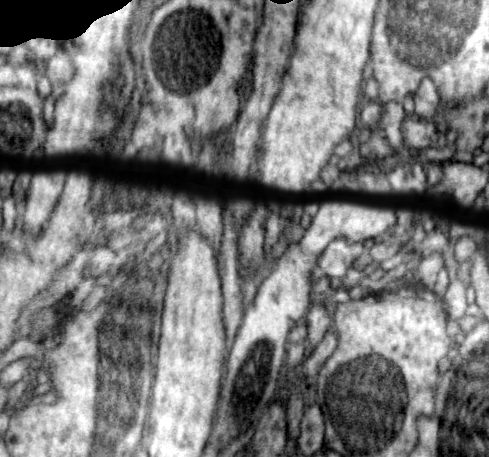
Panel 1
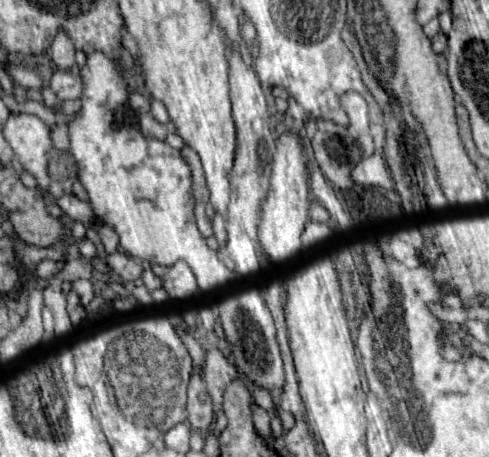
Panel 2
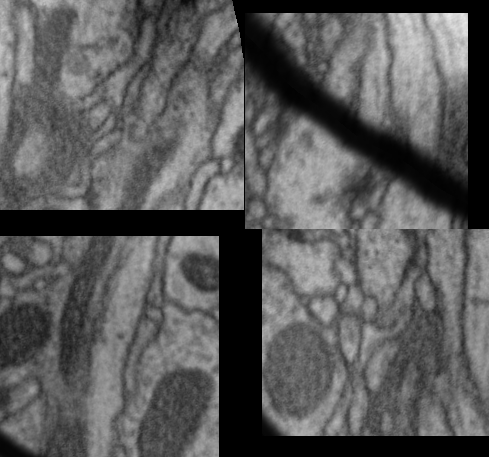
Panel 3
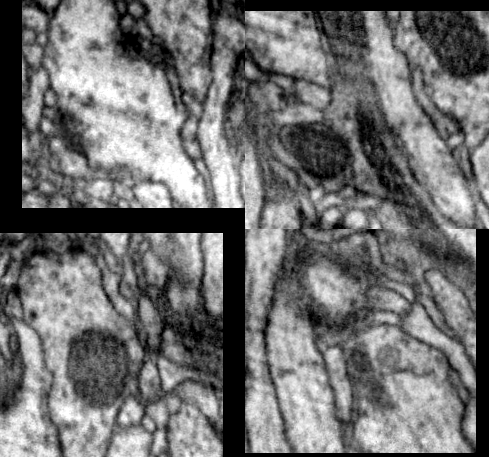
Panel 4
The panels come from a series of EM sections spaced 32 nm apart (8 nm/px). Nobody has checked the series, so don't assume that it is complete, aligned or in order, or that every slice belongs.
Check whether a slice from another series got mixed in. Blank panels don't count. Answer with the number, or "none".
none

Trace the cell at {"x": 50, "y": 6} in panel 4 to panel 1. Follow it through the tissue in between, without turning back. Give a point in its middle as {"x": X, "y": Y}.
{"x": 426, "y": 100}

